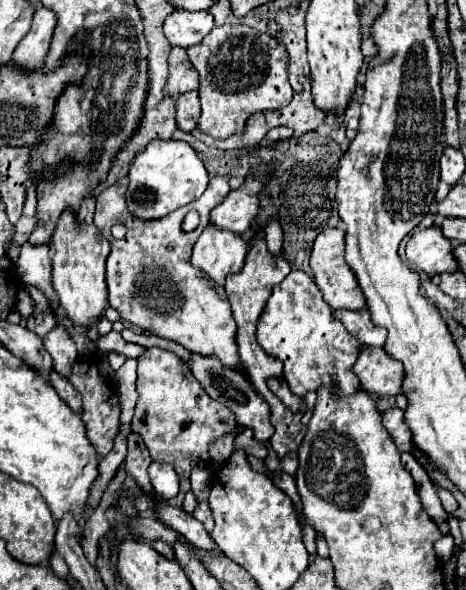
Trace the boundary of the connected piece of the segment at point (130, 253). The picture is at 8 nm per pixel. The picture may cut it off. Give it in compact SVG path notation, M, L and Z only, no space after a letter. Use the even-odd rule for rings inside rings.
M127 176L119 178L113 186L97 196L95 210L95 226L111 242L111 254L107 258L109 306L115 308L123 320L143 328L149 334L173 340L193 354L219 356L223 364L231 364L233 368L239 368L239 372L245 372L239 362L239 348L235 342L237 324L233 320L225 288L215 288L215 284L211 284L211 280L207 280L199 268L189 264L195 238L207 226L209 212L229 194L229 182L223 176L211 176L203 196L159 220L135 220L127 210L125 188ZM191 210L200 215L199 228L193 232L183 232L183 216ZM115 224L127 226L125 238L115 240L111 236L111 226ZM157 266L163 268L167 278L161 276L161 268Z

